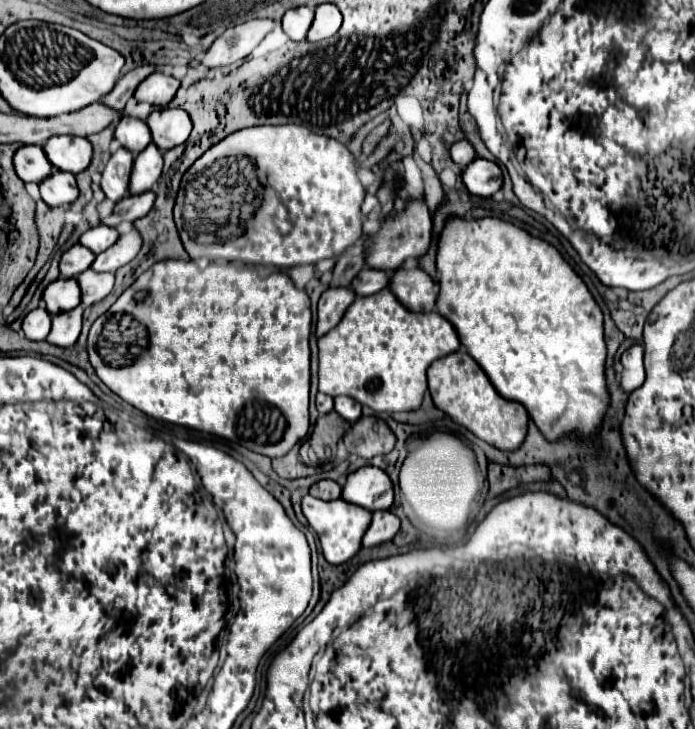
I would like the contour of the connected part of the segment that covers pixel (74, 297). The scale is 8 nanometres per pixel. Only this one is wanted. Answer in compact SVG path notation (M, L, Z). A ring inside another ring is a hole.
M59 278L59 280L51 282L43 292L43 300L47 304L49 314L73 310L81 302L81 290L79 290L77 280L75 278Z

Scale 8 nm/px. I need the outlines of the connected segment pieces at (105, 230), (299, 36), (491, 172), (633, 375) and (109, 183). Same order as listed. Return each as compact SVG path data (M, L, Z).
M99 224L99 226L83 232L83 236L79 238L79 244L85 246L85 248L89 248L89 250L93 250L93 254L101 254L109 246L113 246L113 242L117 238L119 238L119 232L115 228Z
M299 6L299 8L291 8L285 12L285 34L291 40L305 40L307 30L313 22L313 8L307 6Z
M475 158L465 170L463 170L463 182L467 190L475 196L489 198L503 186L503 172L495 162Z
M633 344L621 356L623 372L621 372L621 388L629 394L631 390L639 388L645 382L645 368L643 368L643 346Z
M119 148L115 154L111 154L111 158L101 174L103 176L101 188L111 202L119 202L123 196L127 196L131 168L133 168L133 154L129 150Z

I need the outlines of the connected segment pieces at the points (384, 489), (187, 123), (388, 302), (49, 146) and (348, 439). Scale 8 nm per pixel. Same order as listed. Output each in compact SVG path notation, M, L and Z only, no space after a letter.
M363 466L347 476L341 498L371 512L389 510L395 498L393 482L385 470Z
M159 108L153 110L145 120L151 128L155 146L165 152L183 144L191 134L191 118L181 108Z
M389 288L379 290L373 296L355 298L353 306L345 312L345 318L325 336L317 340L319 348L319 392L329 396L349 396L359 404L373 408L375 412L407 412L417 410L427 392L427 368L433 360L459 350L459 338L455 328L437 312L417 314L407 310Z
M59 134L53 136L45 142L45 156L53 166L65 172L81 172L89 166L93 148L87 138L81 136L71 136L71 134Z
M363 416L343 438L347 450L363 458L373 458L377 454L387 454L395 446L395 434L383 418Z

